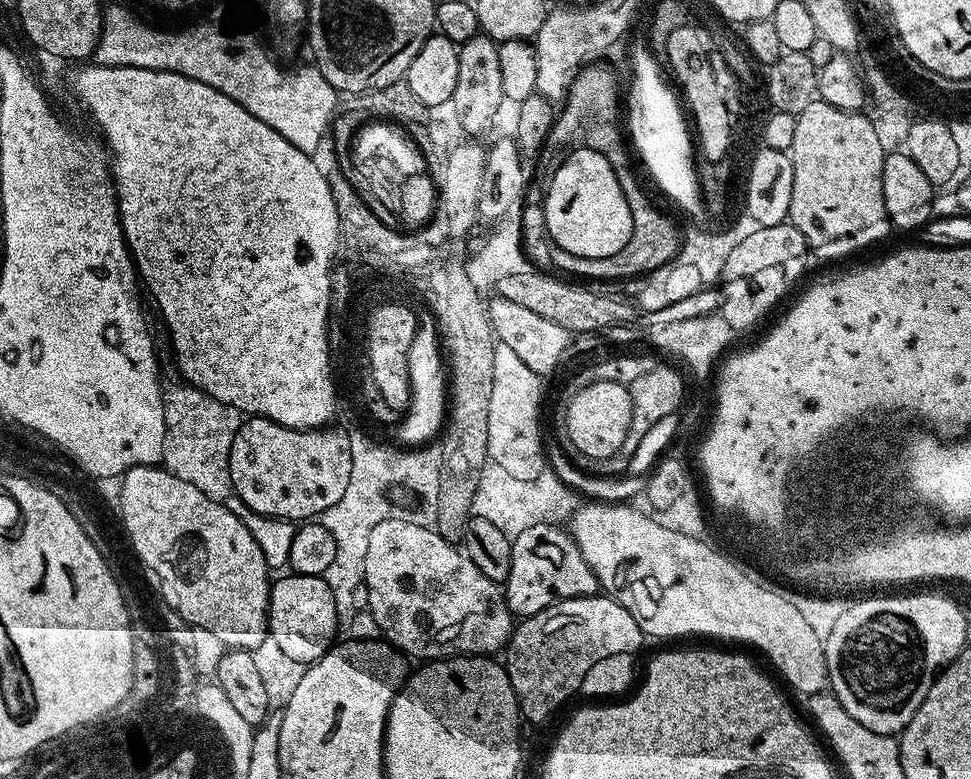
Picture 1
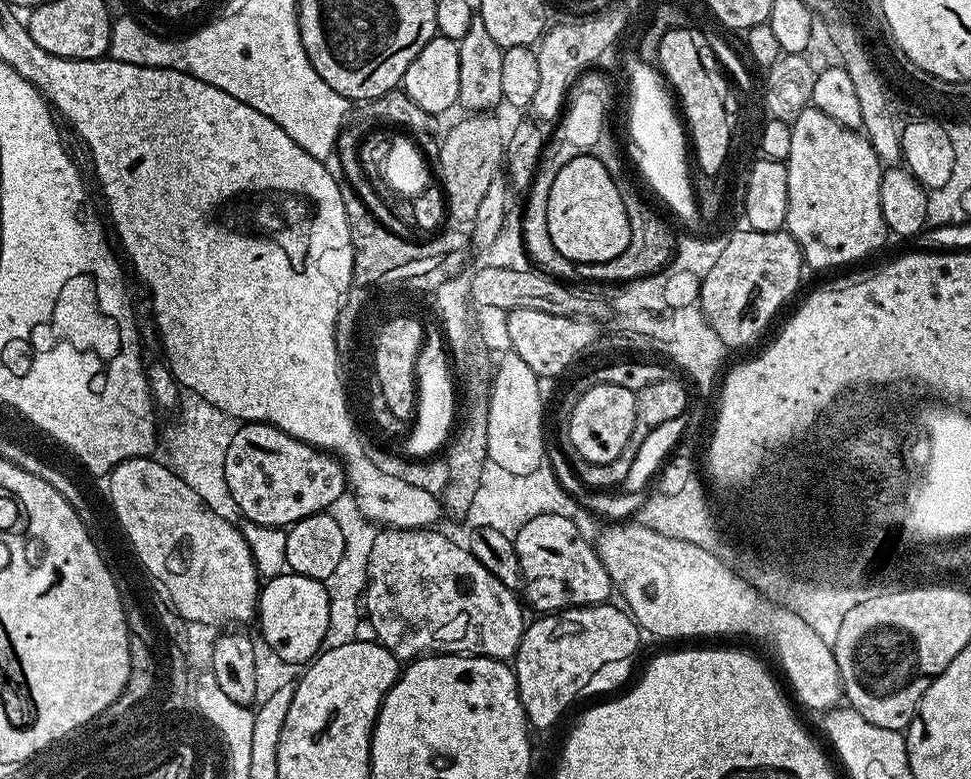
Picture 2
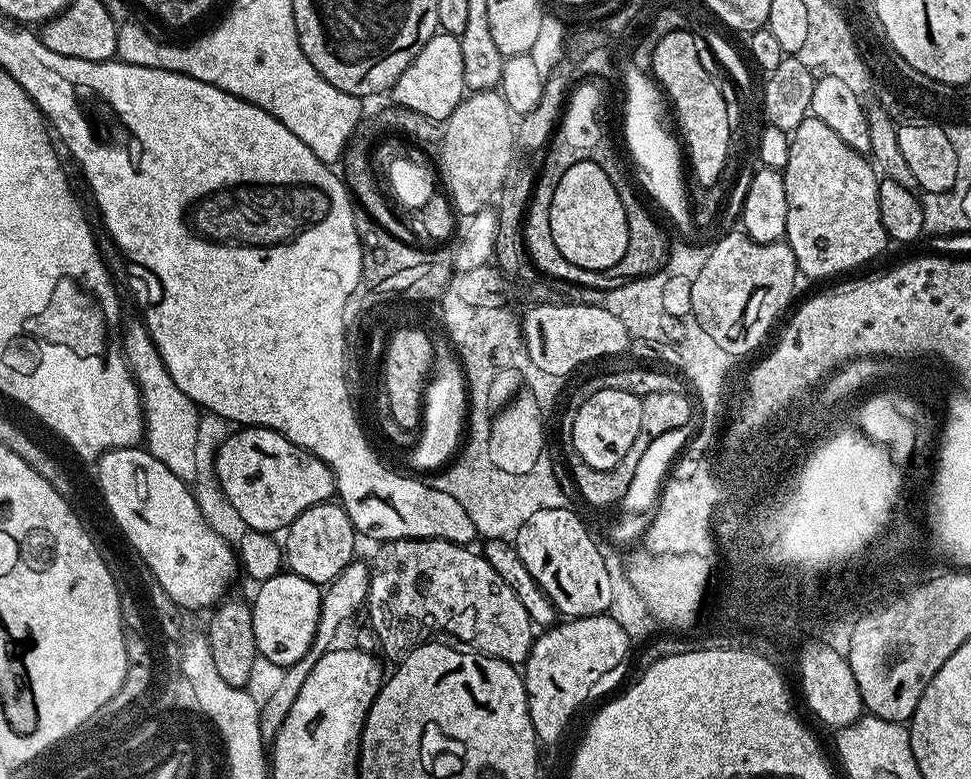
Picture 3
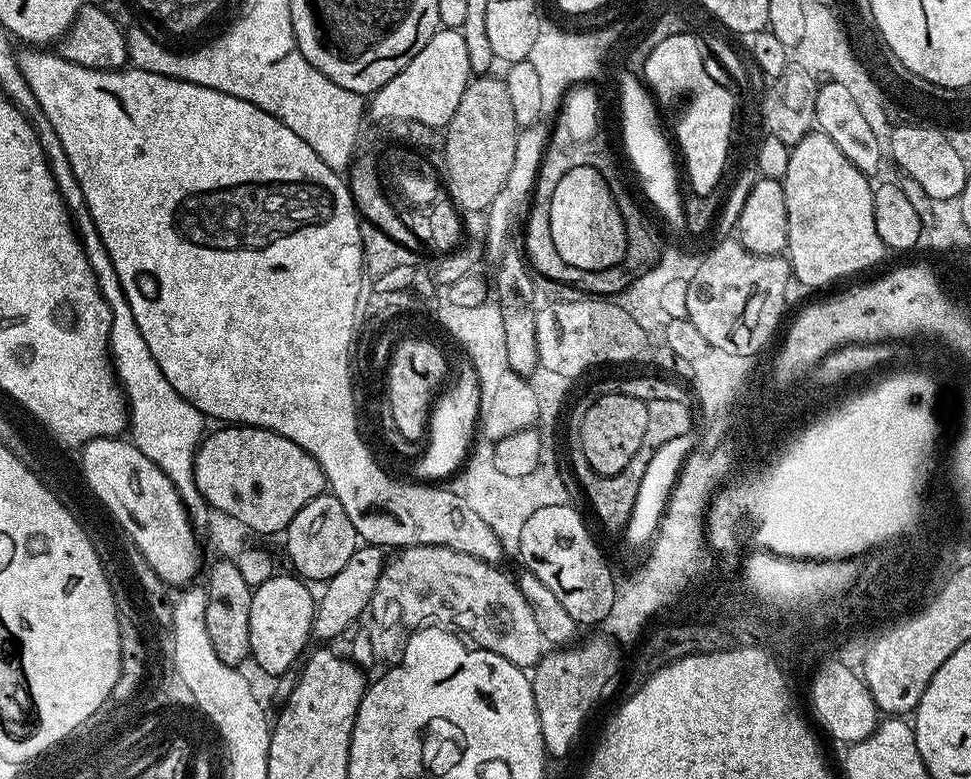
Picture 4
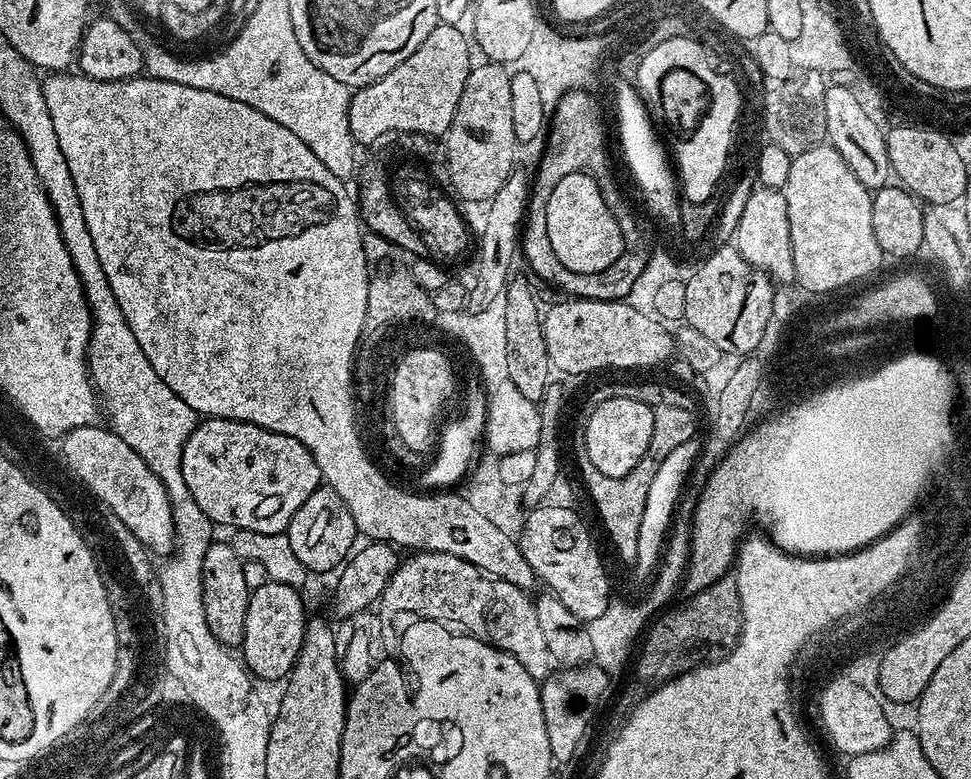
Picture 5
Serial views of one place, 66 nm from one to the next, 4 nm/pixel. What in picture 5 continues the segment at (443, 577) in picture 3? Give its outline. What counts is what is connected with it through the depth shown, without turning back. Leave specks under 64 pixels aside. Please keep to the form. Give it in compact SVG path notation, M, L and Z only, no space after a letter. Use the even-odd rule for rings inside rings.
M417 551L409 556L412 556L409 560L401 559L378 601L378 644L388 651L385 653L392 654L399 649L401 638L410 626L414 626L414 622L429 620L451 626L476 640L510 653L518 658L518 662L522 662L522 666L526 666L526 674L530 674L530 678L537 682L547 680L557 671L556 659L546 647L538 623L533 597L525 589L484 572L454 554Z

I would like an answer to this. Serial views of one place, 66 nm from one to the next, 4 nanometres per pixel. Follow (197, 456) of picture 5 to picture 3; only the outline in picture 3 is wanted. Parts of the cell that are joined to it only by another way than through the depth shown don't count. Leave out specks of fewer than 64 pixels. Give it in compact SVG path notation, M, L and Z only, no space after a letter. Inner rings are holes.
M244 426L233 431L216 449L214 475L220 490L253 532L279 533L287 529L294 522L294 518L298 518L298 514L310 510L310 506L331 501L336 496L336 479L328 469L328 464L319 460L313 452L307 452L305 448L290 442L273 428Z

